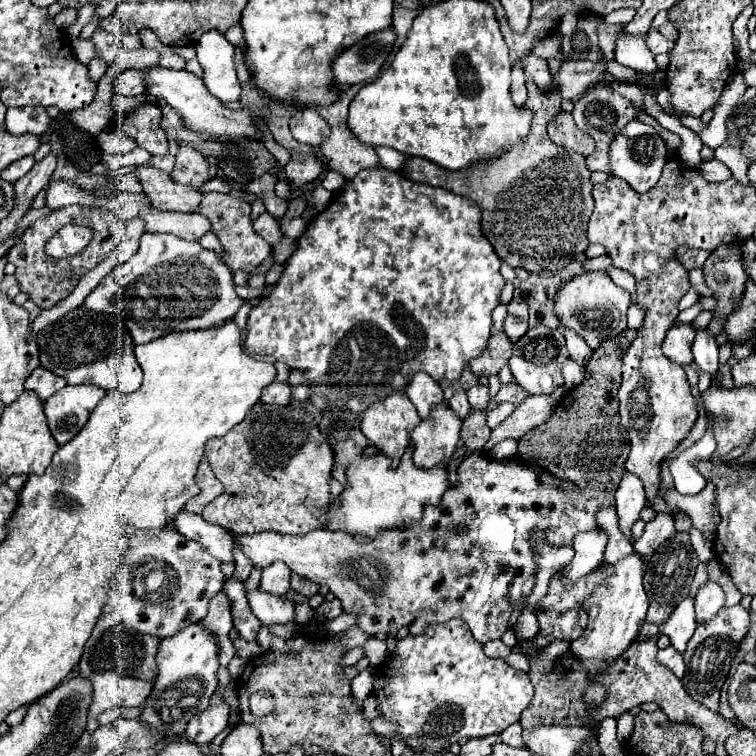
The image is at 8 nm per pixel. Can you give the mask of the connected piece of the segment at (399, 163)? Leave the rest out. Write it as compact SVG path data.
M377 148L377 154L381 158L381 166L389 168L389 170L399 170L407 162L407 156L403 156L401 152L391 150L391 148Z

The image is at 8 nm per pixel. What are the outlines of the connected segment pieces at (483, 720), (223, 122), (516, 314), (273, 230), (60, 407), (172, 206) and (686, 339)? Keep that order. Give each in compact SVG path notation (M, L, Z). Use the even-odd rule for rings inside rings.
M453 618L441 624L431 624L421 634L409 634L407 638L397 640L393 654L389 654L373 672L371 694L377 700L379 716L399 726L399 740L415 752L441 752L459 742L459 738L497 734L517 722L533 698L533 684L525 672L515 670L505 660L485 656L483 644L473 638L467 624L461 618Z
M155 66L147 74L147 88L149 88L149 94L153 94L157 98L165 98L167 104L173 106L181 114L183 124L193 132L203 132L211 140L219 140L225 136L233 136L233 138L245 136L245 138L253 138L253 140L263 140L263 130L257 128L249 110L245 110L245 108L227 110L215 96L209 94L203 80L187 70L177 72L177 70L167 70L167 68Z
M513 298L509 302L509 314L505 318L503 330L511 342L517 342L527 332L527 316L529 316L527 310L529 308L523 298Z
M261 214L257 220L255 220L255 230L257 230L257 234L265 240L265 242L269 242L271 246L275 246L279 240L281 240L281 230L279 230L279 224L277 224L277 220L271 216L271 214Z
M65 386L55 392L43 406L49 430L57 444L67 444L87 424L93 408L105 396L103 388L95 386Z
M141 164L133 170L141 182L151 204L163 212L195 212L203 200L203 194L191 186L183 186L171 180L171 176L149 164Z
M679 324L669 328L665 342L663 342L663 354L673 360L679 366L689 366L693 362L691 344L695 340L695 330L689 324Z

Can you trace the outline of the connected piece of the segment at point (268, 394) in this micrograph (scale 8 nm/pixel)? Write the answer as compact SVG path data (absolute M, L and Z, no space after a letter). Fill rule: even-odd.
M273 382L267 388L263 388L263 394L261 394L259 402L287 406L289 400L291 400L291 386L287 382Z

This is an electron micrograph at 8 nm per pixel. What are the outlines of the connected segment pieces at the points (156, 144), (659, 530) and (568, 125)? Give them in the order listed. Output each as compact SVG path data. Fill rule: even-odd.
M141 104L139 108L123 114L123 120L115 128L133 138L141 148L153 156L165 156L169 152L167 134L159 126L161 108L157 104Z
M657 514L655 520L645 524L645 532L639 540L635 540L635 552L643 558L653 554L665 540L669 540L675 534L673 516L671 514Z
M561 112L551 124L549 124L549 138L567 148L567 150L573 150L581 156L589 156L593 154L595 150L595 142L591 140L591 136L587 136L585 132L579 132L579 128L575 128L575 122L573 122L573 116L567 114L567 112Z

